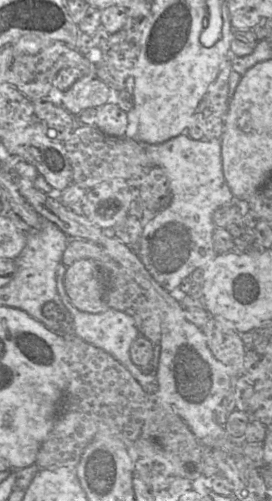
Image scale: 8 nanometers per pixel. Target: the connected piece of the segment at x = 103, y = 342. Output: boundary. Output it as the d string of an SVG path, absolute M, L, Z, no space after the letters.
M61 263L57 268L57 292L66 309L70 312L73 319L73 333L85 342L102 349L120 362L132 376L144 387L147 384L154 383L157 370L152 369L150 374L143 374L141 370L132 362L130 357L130 348L133 341L140 335L134 319L115 309L107 309L103 313L91 314L78 310L70 301L64 288L64 275L66 266Z

